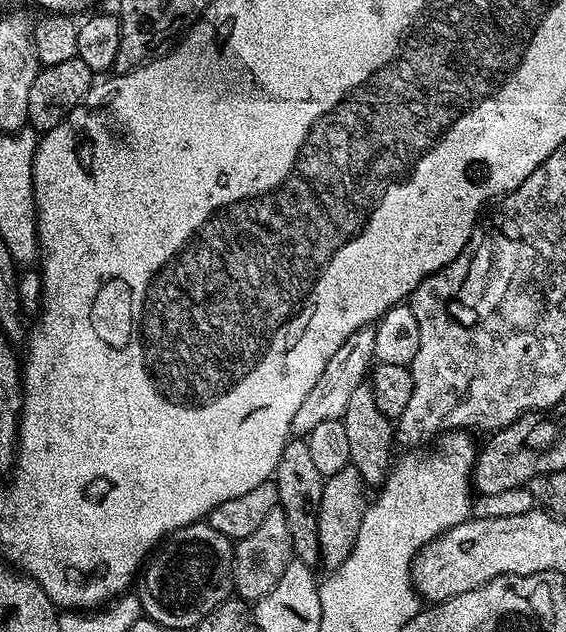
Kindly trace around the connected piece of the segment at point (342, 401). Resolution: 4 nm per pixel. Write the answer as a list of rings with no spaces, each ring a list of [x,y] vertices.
[[[374,328],[358,329],[353,331],[353,335],[349,335],[349,339],[345,339],[345,343],[341,343],[341,347],[337,347],[337,351],[333,354],[333,359],[329,359],[325,371],[321,371],[321,379],[317,379],[313,391],[309,391],[309,395],[305,395],[305,403],[301,403],[297,415],[293,415],[292,434],[308,435],[313,431],[313,427],[319,426],[320,423],[342,418],[345,407],[349,407],[349,399],[353,396],[353,391],[357,391],[357,387],[365,384],[373,368],[374,338]]]

